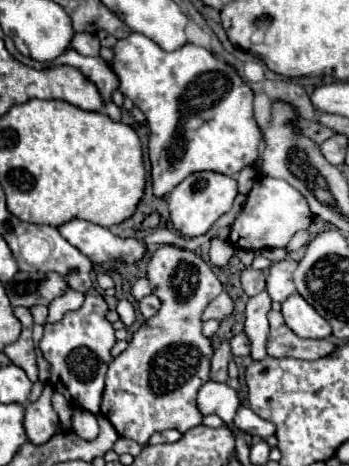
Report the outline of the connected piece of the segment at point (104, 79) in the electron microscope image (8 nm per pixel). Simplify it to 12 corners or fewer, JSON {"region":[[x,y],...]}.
{"region":[[68,50],[54,62],[36,62],[38,70],[74,66],[96,84],[104,102],[118,78],[100,56]]}

